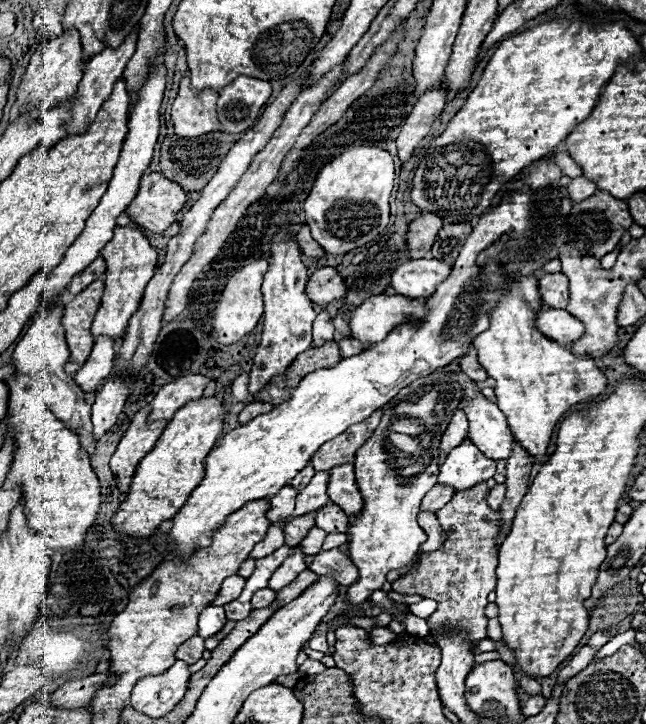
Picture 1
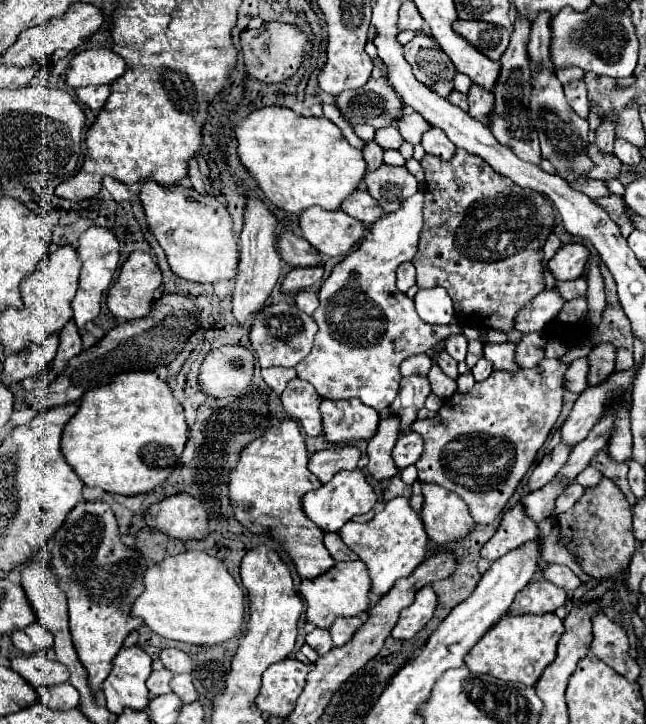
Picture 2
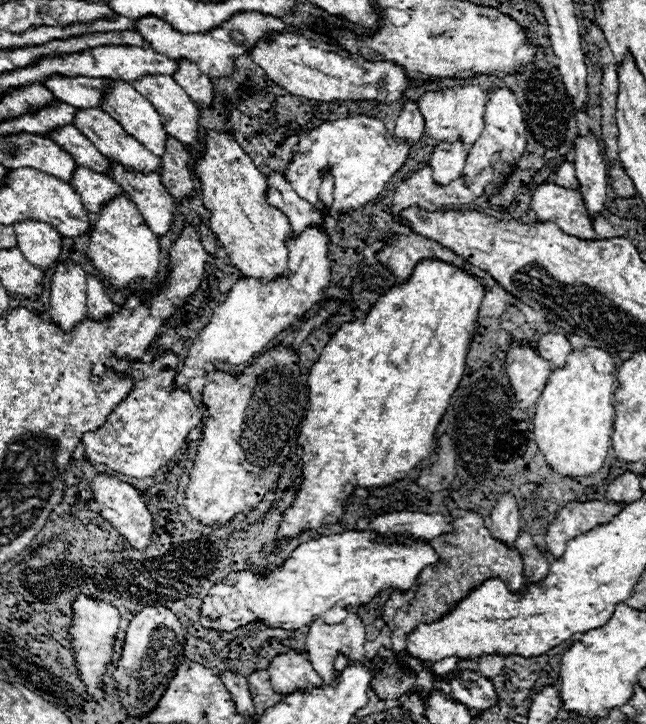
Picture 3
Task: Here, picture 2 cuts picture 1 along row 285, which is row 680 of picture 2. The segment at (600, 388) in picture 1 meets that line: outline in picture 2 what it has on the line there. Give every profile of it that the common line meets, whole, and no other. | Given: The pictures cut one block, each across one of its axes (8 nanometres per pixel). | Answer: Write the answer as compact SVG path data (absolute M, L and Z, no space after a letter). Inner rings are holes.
M508 612L466 654L466 666L474 674L490 674L500 680L534 686L542 670L556 658L556 644L562 634L564 634L564 624L554 612L548 612L544 616L530 616L530 614L516 616Z

